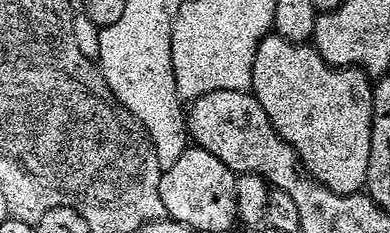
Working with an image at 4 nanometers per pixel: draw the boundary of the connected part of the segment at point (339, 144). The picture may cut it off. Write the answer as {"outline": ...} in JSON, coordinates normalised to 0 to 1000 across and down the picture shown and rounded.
{"outline":[[[705,137],[659,185],[644,399],[685,481],[705,567],[762,657],[774,730],[849,824],[913,833],[938,794],[954,391],[946,322],[838,275],[800,189],[738,180]]]}

